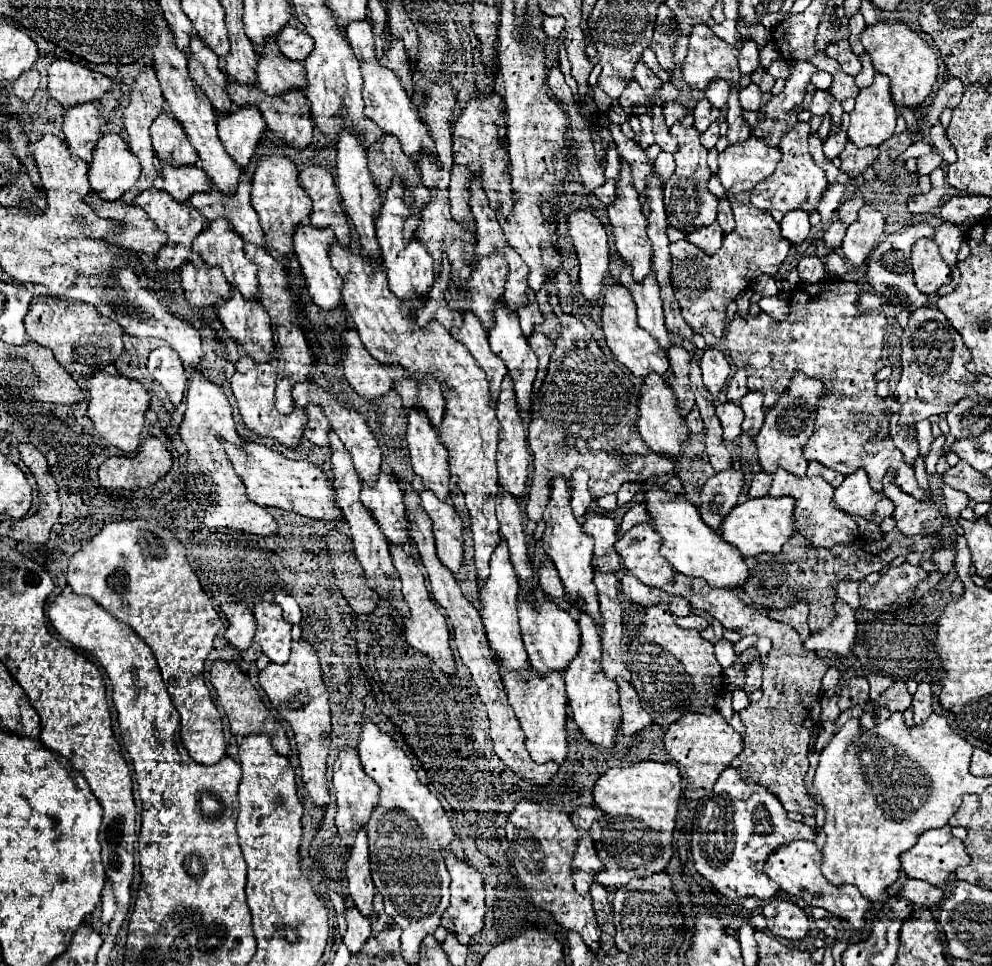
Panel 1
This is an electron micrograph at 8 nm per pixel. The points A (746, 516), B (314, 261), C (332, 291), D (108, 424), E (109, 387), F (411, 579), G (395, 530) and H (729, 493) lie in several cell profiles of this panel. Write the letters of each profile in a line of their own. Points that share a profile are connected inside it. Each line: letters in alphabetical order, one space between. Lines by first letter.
A
B C
D E
F
G
H

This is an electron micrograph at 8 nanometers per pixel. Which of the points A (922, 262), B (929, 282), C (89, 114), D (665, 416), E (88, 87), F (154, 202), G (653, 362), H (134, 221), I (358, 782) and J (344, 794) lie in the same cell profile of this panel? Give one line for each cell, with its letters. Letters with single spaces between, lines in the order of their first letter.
A B
C
D
E
F
G
H
I J

